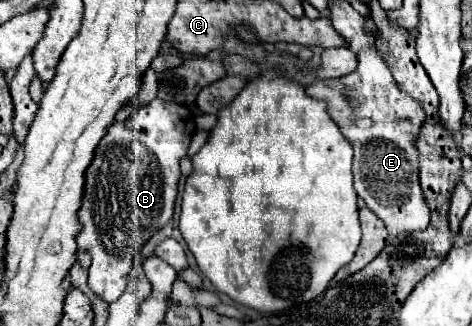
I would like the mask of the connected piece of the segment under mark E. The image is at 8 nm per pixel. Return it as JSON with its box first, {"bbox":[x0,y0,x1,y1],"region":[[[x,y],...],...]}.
{"bbox":[305,48,431,236],"region":[[[373,48],[357,52],[357,58],[357,72],[331,80],[315,80],[305,92],[327,104],[329,116],[353,146],[355,192],[385,222],[389,236],[425,230],[431,212],[419,184],[419,154],[415,148],[415,140],[425,122],[425,110],[415,98],[399,90],[391,70]]]}

